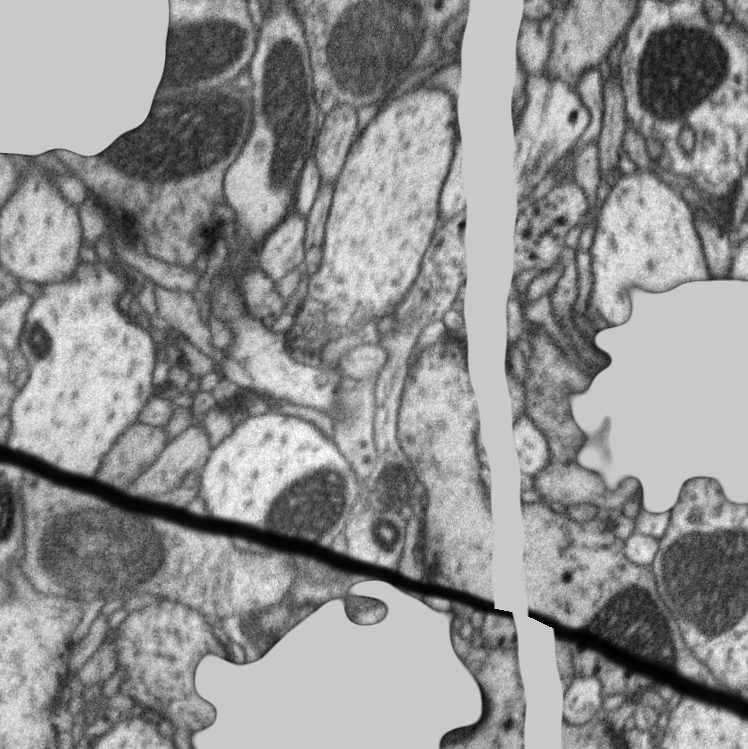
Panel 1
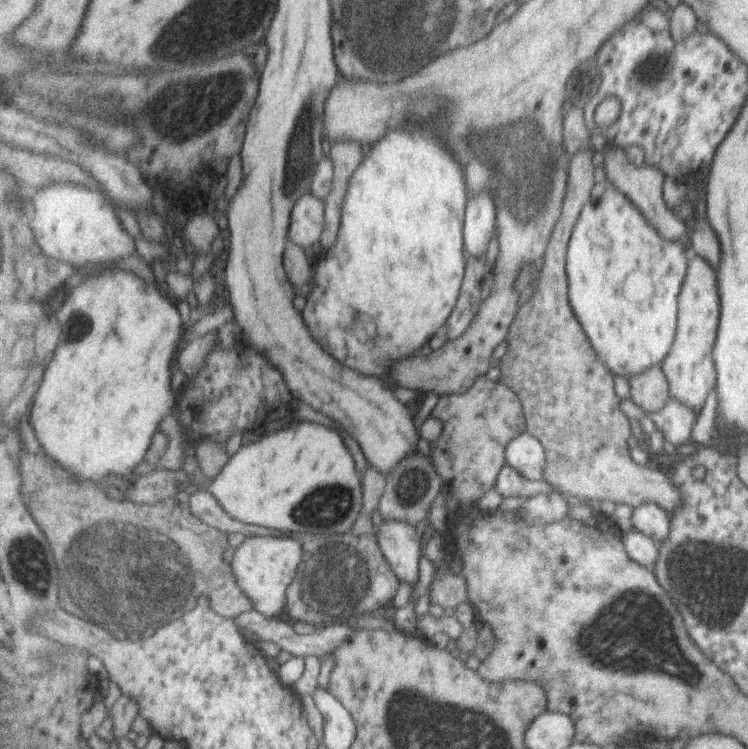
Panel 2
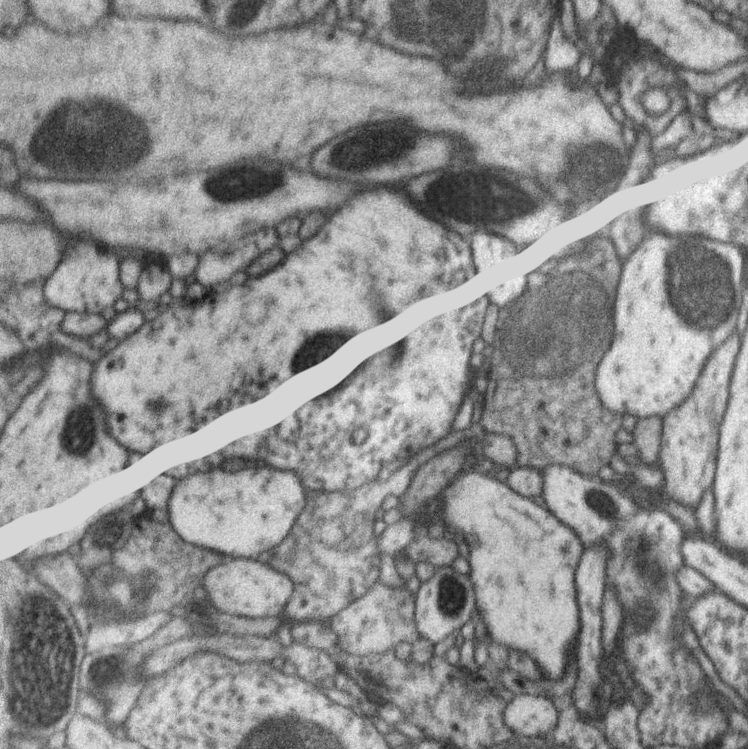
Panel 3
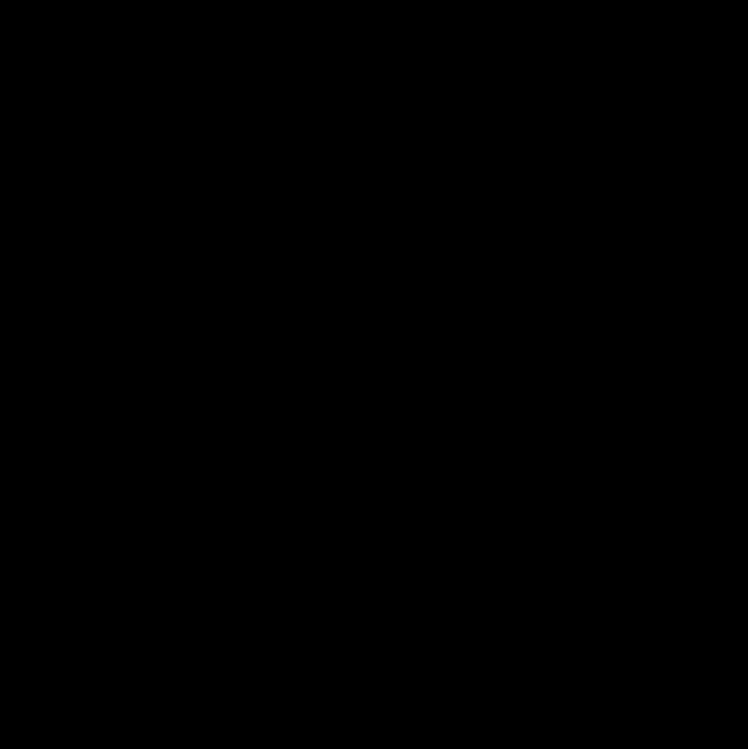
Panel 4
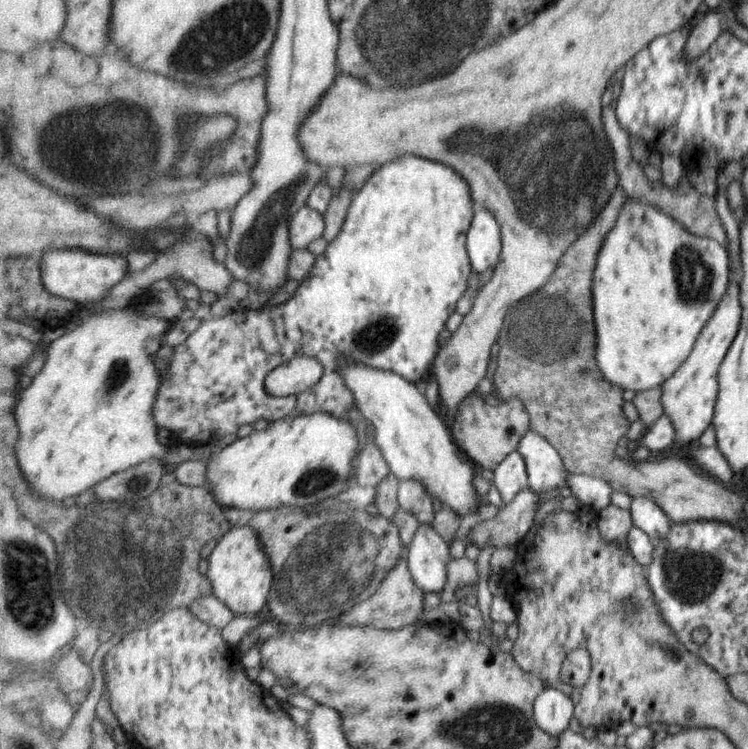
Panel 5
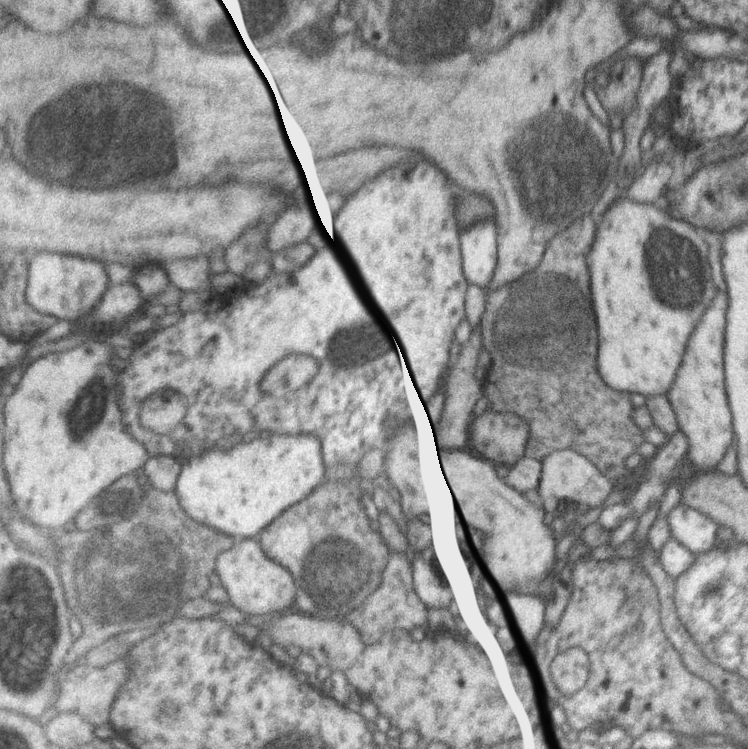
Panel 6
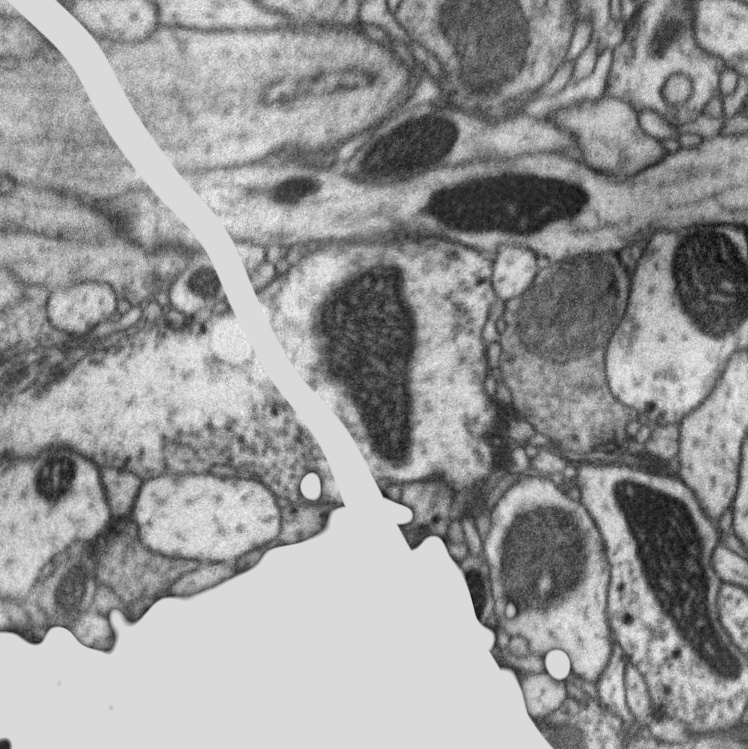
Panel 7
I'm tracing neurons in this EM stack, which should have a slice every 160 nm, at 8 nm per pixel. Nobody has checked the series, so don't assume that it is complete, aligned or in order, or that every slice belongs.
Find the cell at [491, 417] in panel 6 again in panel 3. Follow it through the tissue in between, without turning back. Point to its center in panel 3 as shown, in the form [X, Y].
[500, 448]

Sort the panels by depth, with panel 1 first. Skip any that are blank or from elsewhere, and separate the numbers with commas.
1, 2, 5, 6, 3, 7

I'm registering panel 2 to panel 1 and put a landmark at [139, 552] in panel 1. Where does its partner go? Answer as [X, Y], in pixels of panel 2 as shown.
[161, 578]

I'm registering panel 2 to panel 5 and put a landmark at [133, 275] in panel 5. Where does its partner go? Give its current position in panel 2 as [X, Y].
[134, 263]

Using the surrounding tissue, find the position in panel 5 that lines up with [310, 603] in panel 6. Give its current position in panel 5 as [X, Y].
[285, 605]

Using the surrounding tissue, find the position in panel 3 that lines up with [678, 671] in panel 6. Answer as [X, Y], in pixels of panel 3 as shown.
[691, 692]

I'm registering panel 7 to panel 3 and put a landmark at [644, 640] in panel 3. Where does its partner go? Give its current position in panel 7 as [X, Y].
[654, 615]

